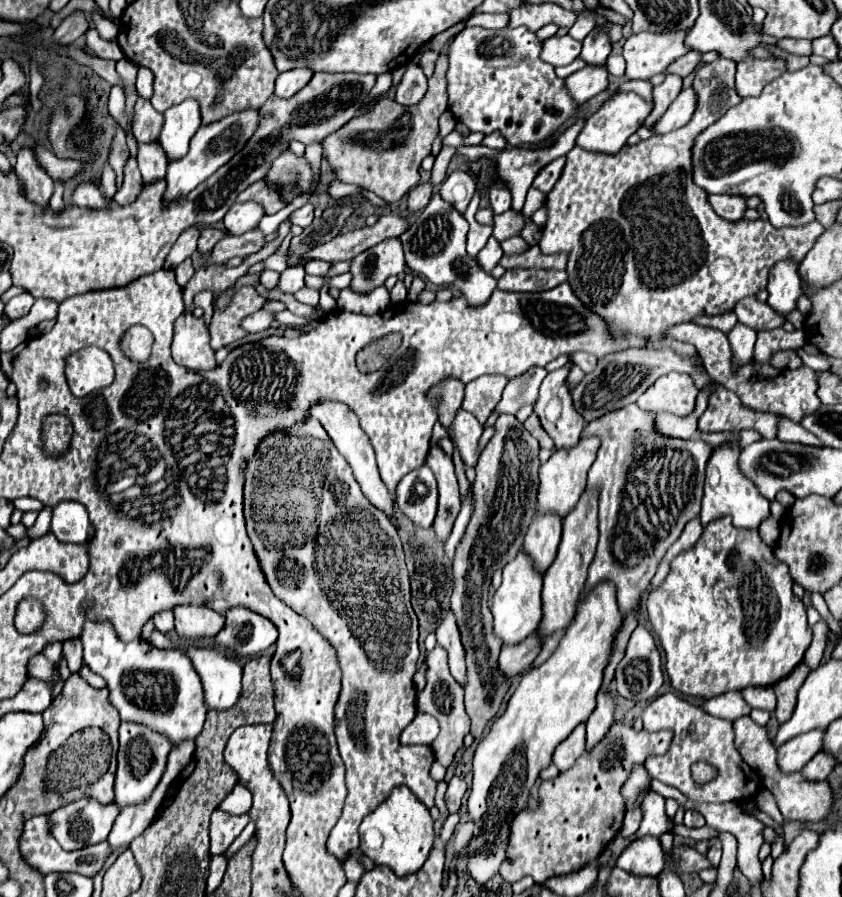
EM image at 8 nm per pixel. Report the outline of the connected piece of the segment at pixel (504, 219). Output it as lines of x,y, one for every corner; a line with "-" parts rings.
510,209
503,214
494,216
492,236
499,242
504,241
515,235
520,235
524,225
525,218
522,212
516,213

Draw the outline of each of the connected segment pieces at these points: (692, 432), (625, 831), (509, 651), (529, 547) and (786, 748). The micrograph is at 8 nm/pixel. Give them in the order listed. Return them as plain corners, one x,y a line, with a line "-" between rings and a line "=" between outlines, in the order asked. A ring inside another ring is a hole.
700,390
696,408
688,416
674,416
674,414
656,414
656,426
666,436
680,436
680,438
694,438
698,432
698,418
704,414
708,406
708,390
=
635,808
633,810
627,810
623,820
623,827
620,834
623,837
629,837
633,835
639,828
642,820
642,812
640,808
=
536,634
528,636
528,640
524,640
522,644
502,646
502,652
498,658
498,666
500,666
502,676
508,680
516,678
526,668
532,666
538,652
540,652
540,640
536,640
=
546,514
536,516
526,532
522,550
532,558
534,570
544,574
556,560
562,536
562,520
558,516
=
812,730
806,734
800,734
788,742
784,742
778,748
778,768
786,774
800,772
802,766
820,752
824,730

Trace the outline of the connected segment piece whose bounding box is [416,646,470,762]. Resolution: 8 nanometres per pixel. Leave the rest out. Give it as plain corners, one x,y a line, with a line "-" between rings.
436,646
430,654
428,654
428,674
426,674
426,688
422,692
418,692
418,710
420,712
428,712
432,714
438,722
440,722
440,734
438,738
432,742
432,750
436,754
436,760
440,762
452,762
456,750
462,746
462,740
466,736
466,732
470,730
470,718
464,710
464,690
460,684
456,684
454,676
448,670
448,656
446,650
442,646

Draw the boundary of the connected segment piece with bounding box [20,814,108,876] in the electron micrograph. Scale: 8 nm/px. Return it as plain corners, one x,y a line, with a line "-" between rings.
42,814
42,816
30,818
24,824
24,832
20,836
20,854
26,860
26,864
36,868
42,876
50,874
50,872
76,872
82,876
94,876
104,866
104,856
108,854
108,844
100,842
100,844
86,846
82,850
76,850
76,852
64,852
60,848
60,844
56,842
56,838
52,836
48,814

